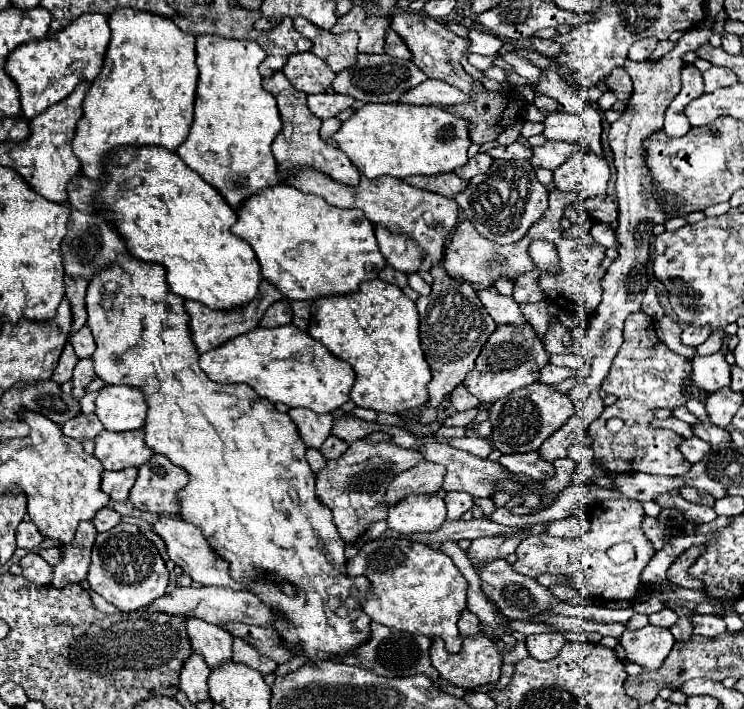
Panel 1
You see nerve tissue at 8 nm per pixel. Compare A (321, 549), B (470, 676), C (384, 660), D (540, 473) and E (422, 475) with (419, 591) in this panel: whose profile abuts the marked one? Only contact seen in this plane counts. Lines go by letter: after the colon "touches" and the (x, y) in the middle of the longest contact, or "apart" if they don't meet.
A: touches (367, 591)
B: touches (446, 648)
C: touches (401, 630)
D: apart
E: apart

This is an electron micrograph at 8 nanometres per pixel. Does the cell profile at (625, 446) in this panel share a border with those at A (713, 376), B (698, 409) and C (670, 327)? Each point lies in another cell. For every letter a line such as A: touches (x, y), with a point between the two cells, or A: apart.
A: touches (693, 383)
B: touches (690, 394)
C: touches (666, 345)

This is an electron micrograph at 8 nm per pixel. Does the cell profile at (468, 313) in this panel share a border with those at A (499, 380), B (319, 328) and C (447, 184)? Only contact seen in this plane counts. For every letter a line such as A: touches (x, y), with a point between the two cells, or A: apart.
A: touches (479, 353)
B: touches (423, 356)
C: apart

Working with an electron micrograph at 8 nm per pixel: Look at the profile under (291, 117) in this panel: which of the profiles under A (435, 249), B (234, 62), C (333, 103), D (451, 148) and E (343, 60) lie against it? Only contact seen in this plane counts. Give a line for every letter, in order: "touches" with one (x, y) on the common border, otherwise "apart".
A: touches (324, 174)
B: touches (280, 119)
C: touches (311, 111)
D: touches (348, 159)
E: apart

